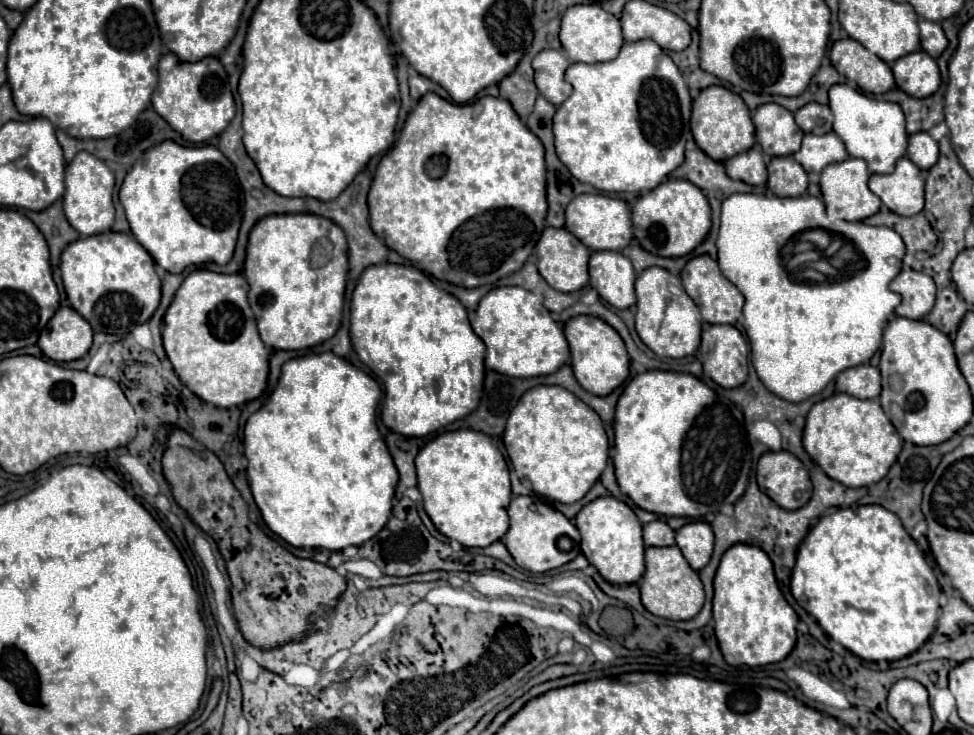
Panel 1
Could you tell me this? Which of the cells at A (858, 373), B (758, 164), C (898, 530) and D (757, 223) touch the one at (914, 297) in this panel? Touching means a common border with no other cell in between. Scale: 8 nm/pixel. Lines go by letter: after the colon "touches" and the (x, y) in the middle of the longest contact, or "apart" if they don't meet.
A: apart
B: apart
C: apart
D: touches (896, 291)

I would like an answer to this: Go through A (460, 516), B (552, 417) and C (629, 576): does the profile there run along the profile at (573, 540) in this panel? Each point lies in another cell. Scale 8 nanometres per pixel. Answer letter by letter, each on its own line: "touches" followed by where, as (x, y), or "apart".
A: touches (508, 518)
B: touches (543, 498)
C: touches (579, 535)

